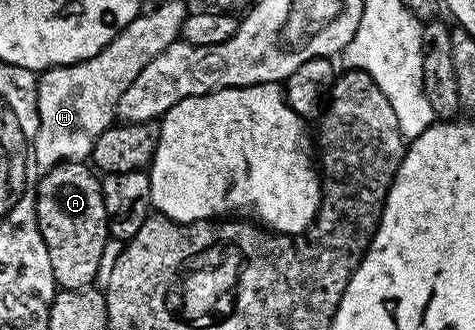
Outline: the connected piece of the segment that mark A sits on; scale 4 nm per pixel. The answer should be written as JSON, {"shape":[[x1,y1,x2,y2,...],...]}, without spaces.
{"shape":[[85,162,58,163,49,168,42,180,37,180,34,204,38,228,42,239,48,249,48,261,52,261,52,273,55,284,63,291,84,291,91,286,90,283,98,275,102,267,102,258,106,255,106,243,108,244,108,232,106,230,106,210,104,209,104,197,102,196,101,178]]}

